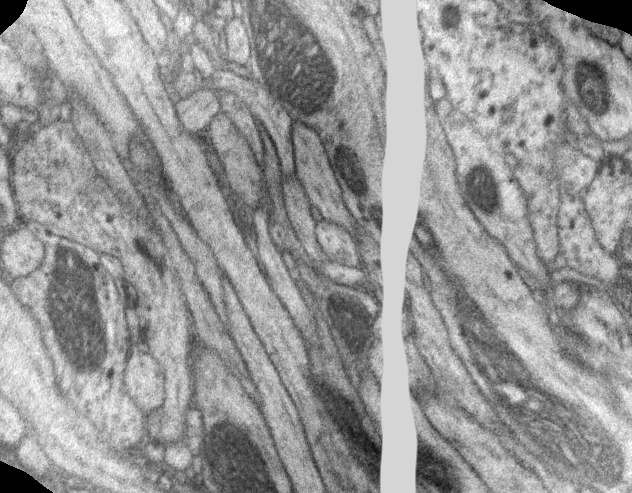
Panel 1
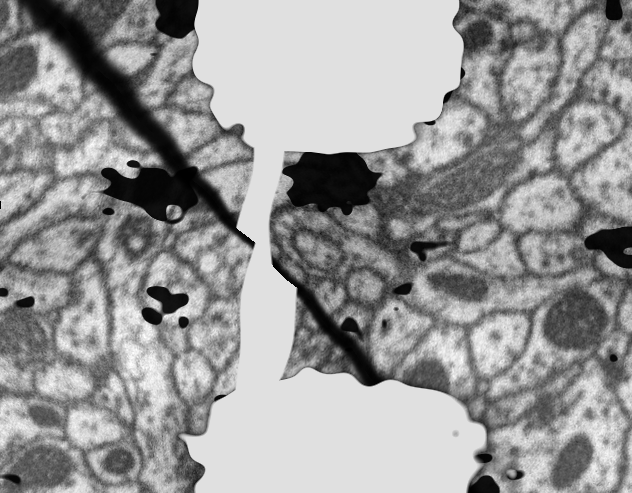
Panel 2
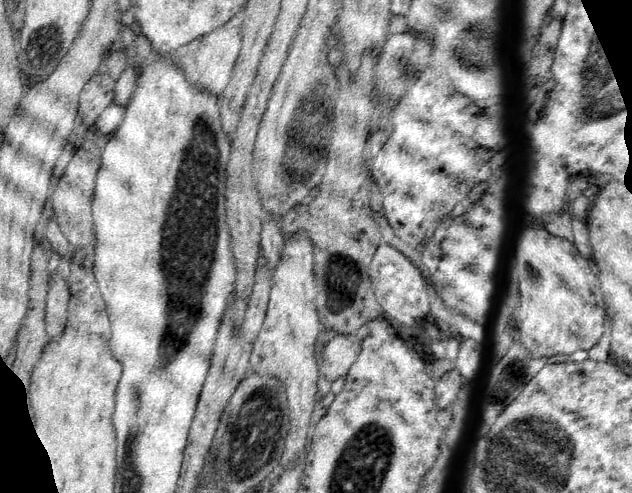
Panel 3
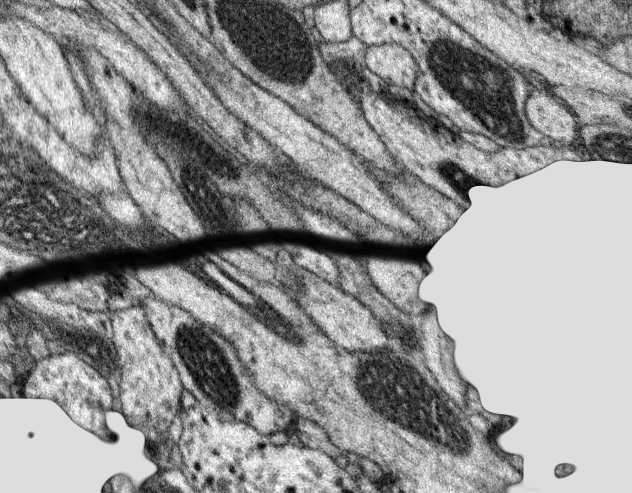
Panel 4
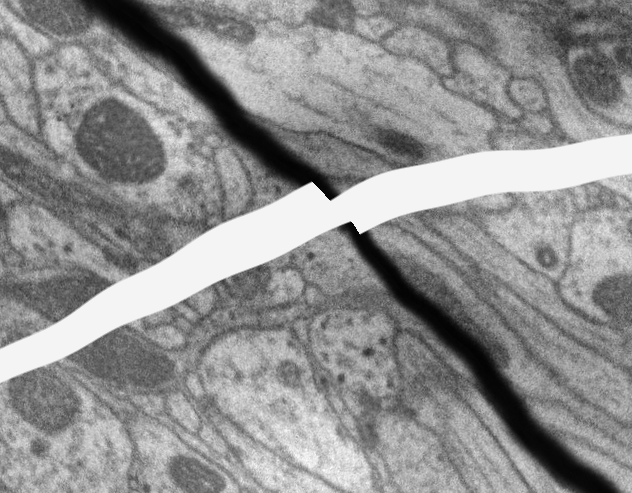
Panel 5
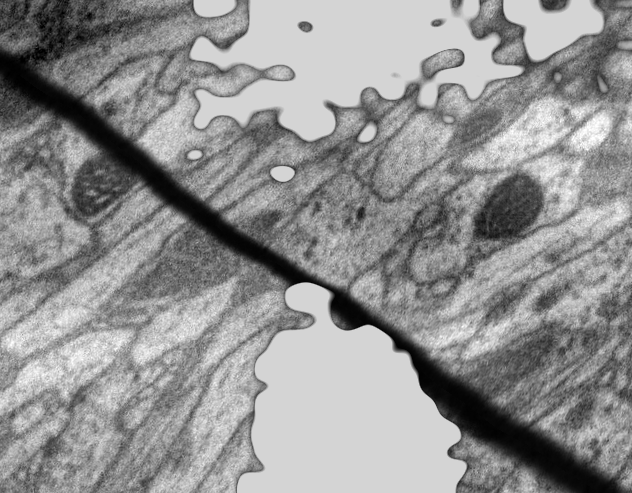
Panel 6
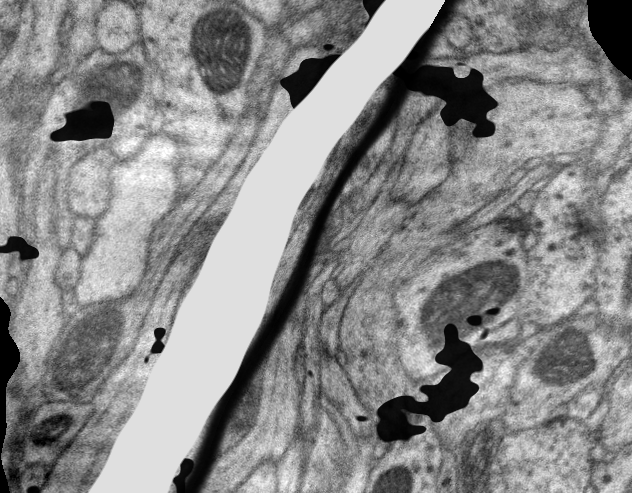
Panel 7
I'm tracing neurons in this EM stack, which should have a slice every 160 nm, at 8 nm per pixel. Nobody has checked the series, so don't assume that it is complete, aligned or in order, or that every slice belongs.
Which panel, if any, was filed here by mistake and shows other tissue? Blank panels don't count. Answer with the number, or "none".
2

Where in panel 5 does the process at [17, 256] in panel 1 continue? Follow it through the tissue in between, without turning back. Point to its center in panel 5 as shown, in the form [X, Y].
[527, 92]

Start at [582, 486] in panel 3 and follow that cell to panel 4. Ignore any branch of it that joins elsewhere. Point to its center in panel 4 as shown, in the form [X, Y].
[74, 407]

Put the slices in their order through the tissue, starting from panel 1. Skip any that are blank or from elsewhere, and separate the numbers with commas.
1, 4, 7, 6, 5, 3

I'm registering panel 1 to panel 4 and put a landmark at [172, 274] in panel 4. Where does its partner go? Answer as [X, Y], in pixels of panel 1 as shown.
[473, 261]

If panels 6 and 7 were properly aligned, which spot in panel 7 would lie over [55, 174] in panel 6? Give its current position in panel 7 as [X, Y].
[201, 1]

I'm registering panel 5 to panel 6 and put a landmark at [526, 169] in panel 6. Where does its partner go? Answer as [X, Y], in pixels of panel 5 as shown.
[110, 101]

